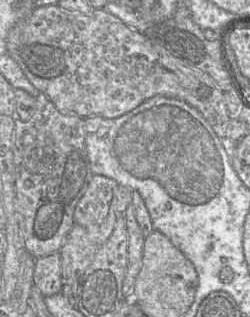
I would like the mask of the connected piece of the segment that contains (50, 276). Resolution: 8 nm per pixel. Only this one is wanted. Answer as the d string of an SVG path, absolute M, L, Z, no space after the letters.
M52 253L36 259L33 280L34 286L44 297L61 292L61 258L59 253Z

